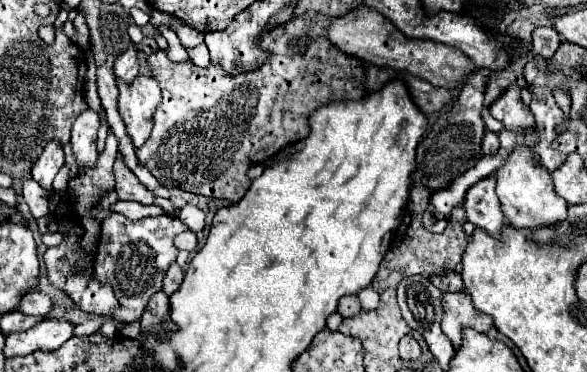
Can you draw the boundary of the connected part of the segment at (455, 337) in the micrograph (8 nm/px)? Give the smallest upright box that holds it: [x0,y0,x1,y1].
[442,292,494,344]

